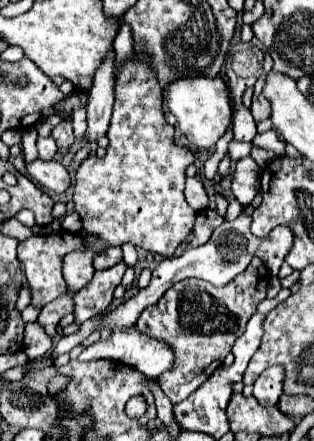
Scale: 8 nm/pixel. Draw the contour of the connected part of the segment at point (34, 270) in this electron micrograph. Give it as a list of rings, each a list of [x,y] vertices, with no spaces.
[[[61,230],[61,232],[55,232],[55,234],[31,236],[31,238],[27,238],[19,244],[17,258],[23,266],[25,276],[27,276],[33,306],[43,308],[45,304],[49,304],[57,296],[67,294],[67,284],[65,284],[65,276],[63,276],[63,258],[65,258],[65,254],[75,252],[77,248],[81,248],[81,244],[83,244],[81,236],[73,234],[73,232],[67,232],[67,230]]]

